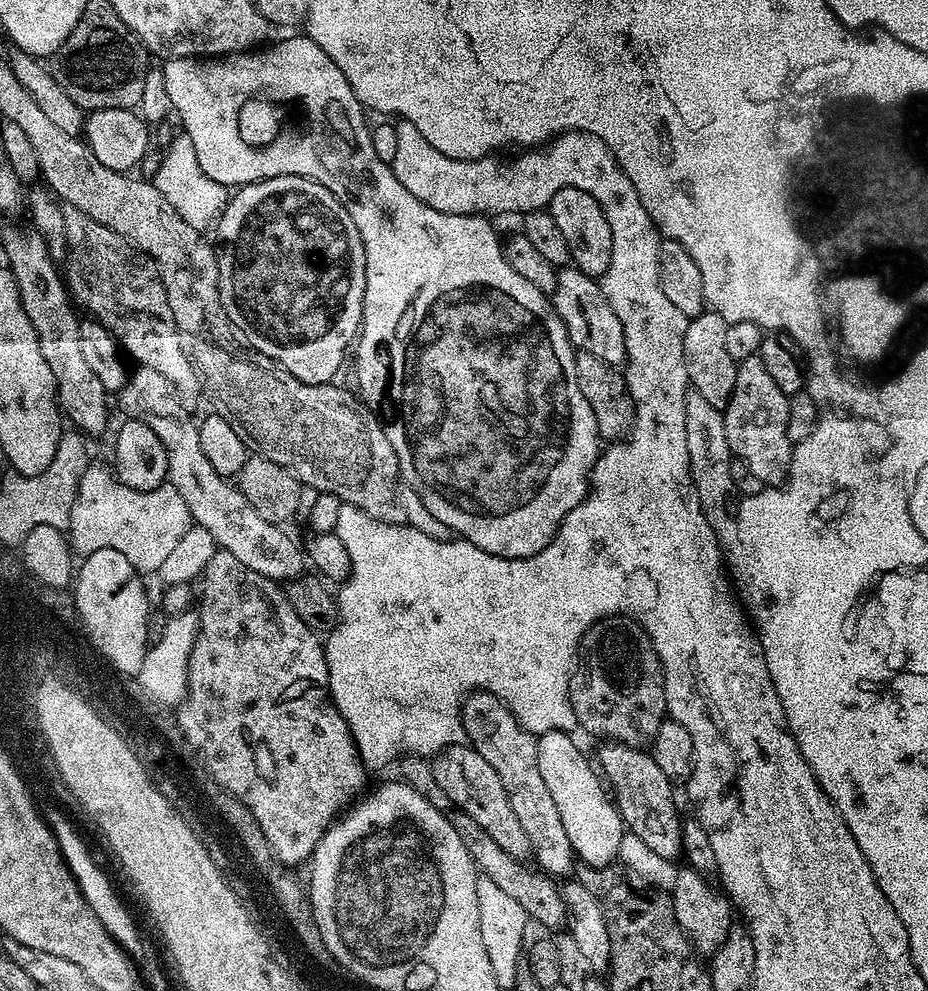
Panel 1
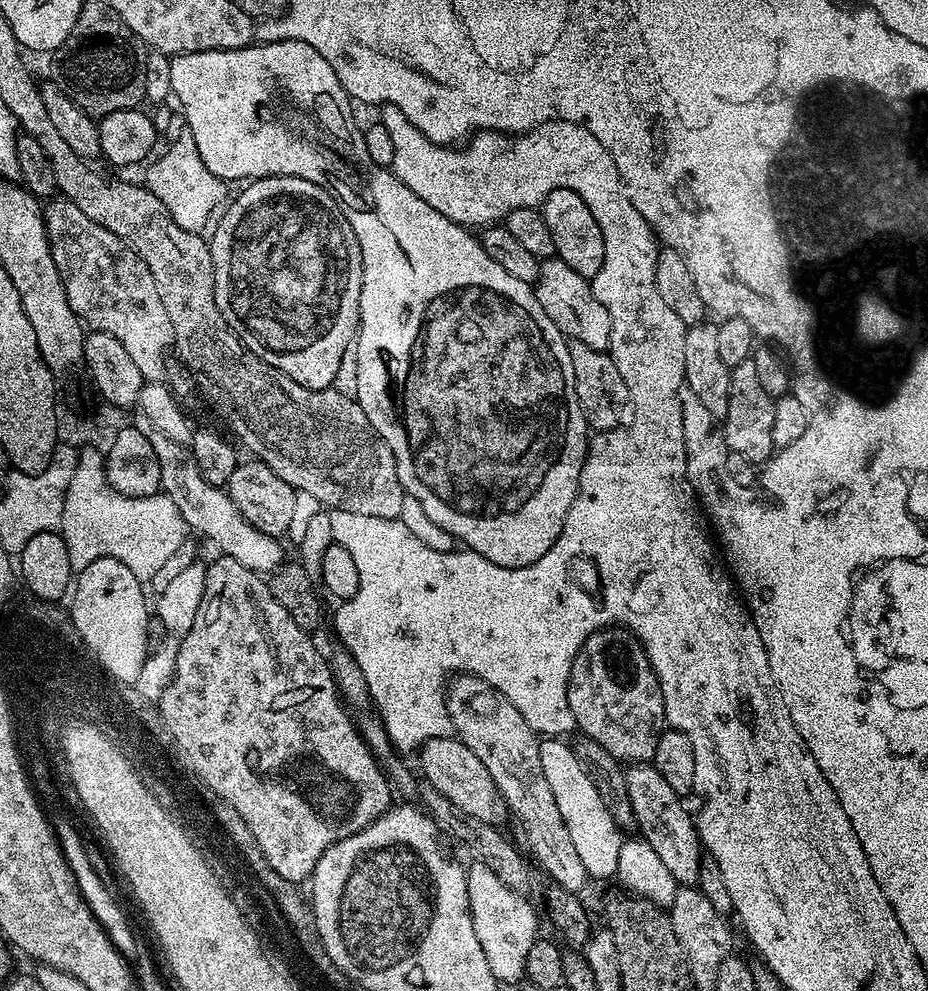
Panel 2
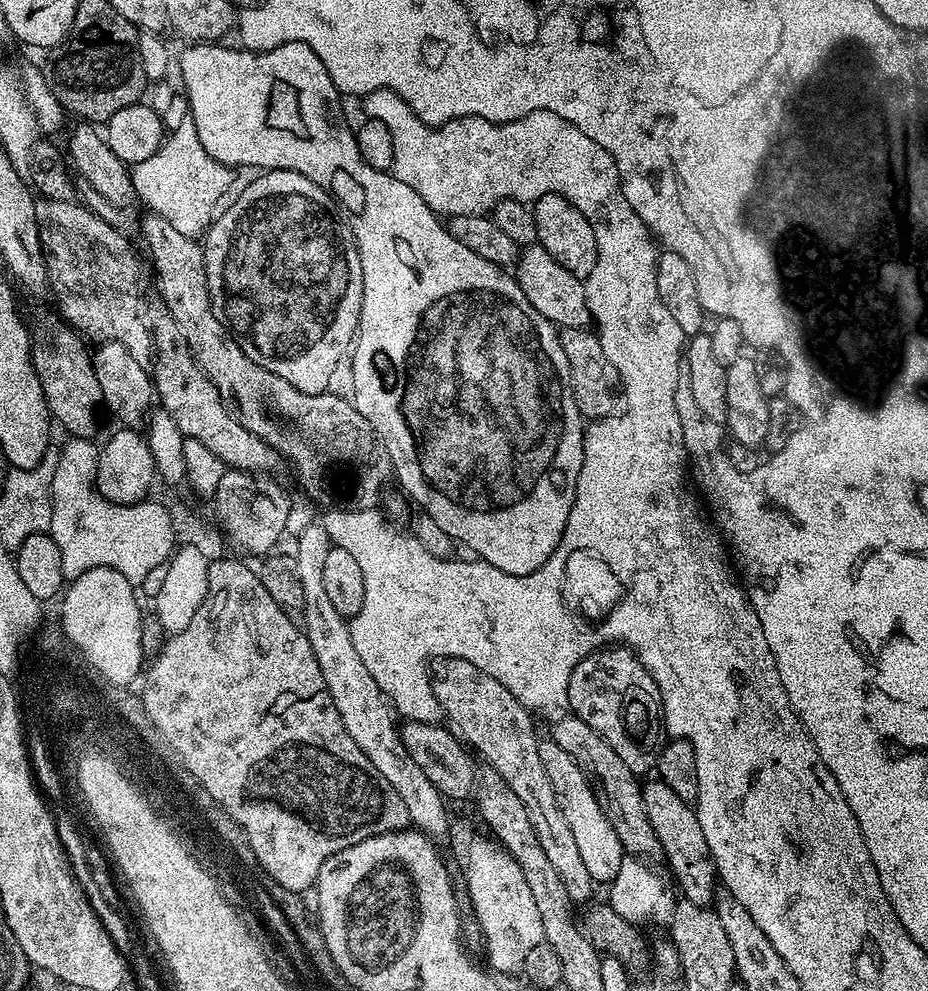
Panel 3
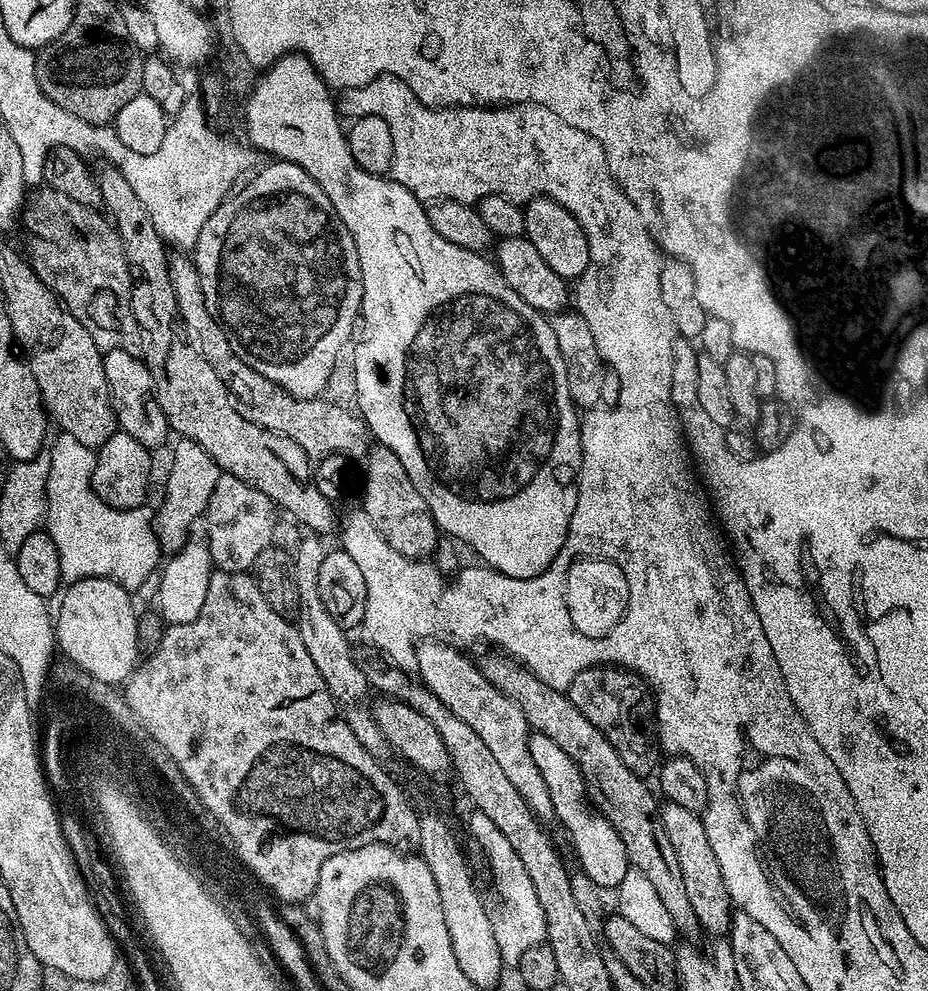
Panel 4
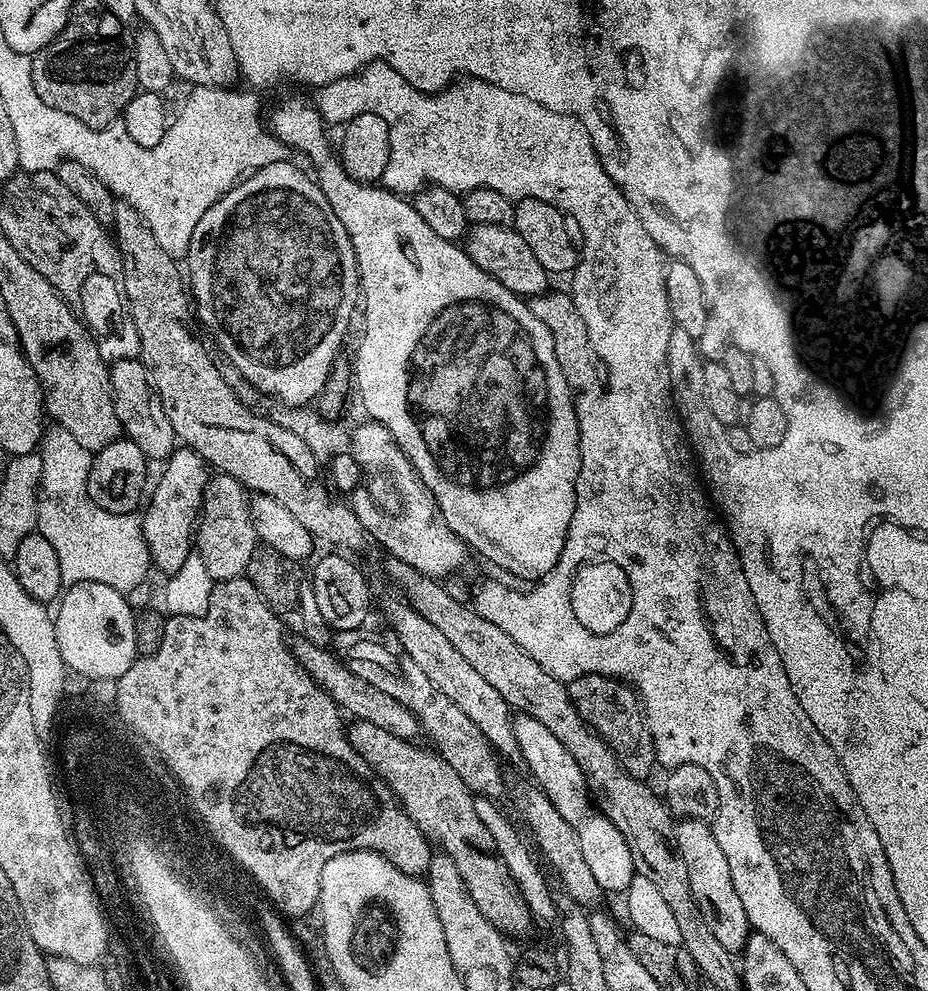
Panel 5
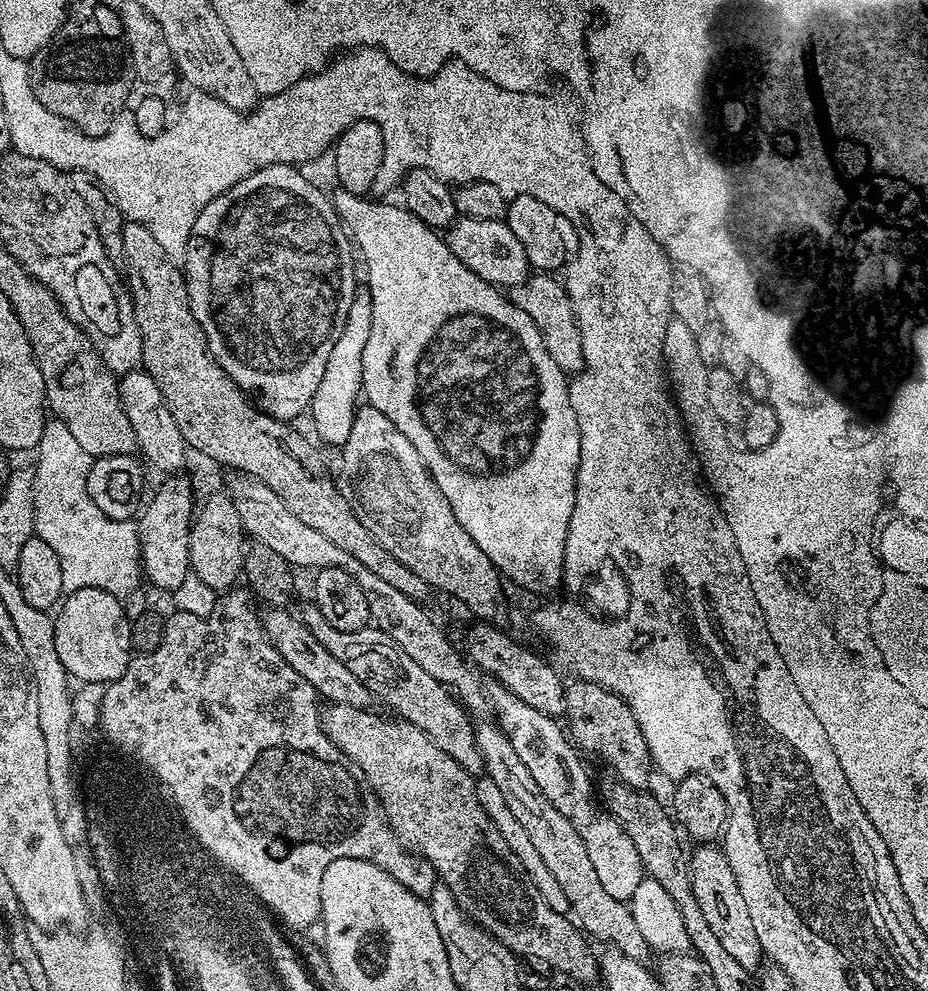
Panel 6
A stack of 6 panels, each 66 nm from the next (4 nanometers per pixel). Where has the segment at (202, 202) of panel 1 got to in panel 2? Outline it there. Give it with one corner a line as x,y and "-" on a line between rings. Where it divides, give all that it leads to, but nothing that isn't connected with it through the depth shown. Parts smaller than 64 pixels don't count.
181,134
165,150
164,157
157,164
149,166
146,187
160,199
162,206
166,206
166,210
170,210
174,222
178,222
178,226
182,226
182,230
191,232
203,233
213,219
212,211
220,203
223,205
229,199
229,185
225,181
219,180
214,174
210,174
206,162
202,162
202,158
198,154
198,146
194,146
194,138
187,134

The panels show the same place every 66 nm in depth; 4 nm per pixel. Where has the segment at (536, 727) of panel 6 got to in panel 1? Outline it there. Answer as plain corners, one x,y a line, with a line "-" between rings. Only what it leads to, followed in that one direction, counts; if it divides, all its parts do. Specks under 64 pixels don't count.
544,732
537,739
538,770
558,805
562,827
576,851
576,859
590,868
607,868
617,859
626,831
620,811
606,791
606,784
597,769
584,757
584,752
571,740
568,732

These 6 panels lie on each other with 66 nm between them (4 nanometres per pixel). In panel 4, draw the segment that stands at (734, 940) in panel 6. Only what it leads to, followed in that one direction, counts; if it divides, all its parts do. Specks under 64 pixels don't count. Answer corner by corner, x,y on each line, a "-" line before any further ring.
665,803
660,808
660,821
662,830
666,830
674,846
674,854
678,858
678,866
682,870
682,879
686,885
686,898
690,898
690,906
694,906
694,914
701,929
705,933
713,932
713,937
723,937
732,924
734,905
726,890
722,866
718,866
718,858
714,858
710,838
706,838
706,826
701,813
692,812
686,806

